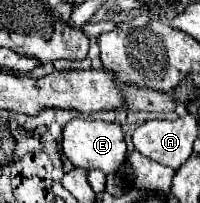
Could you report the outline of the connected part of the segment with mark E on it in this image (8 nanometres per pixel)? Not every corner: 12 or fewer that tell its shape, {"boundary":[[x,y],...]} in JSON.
{"boundary":[[74,118],[64,152],[74,166],[114,174],[126,160],[118,124]]}

